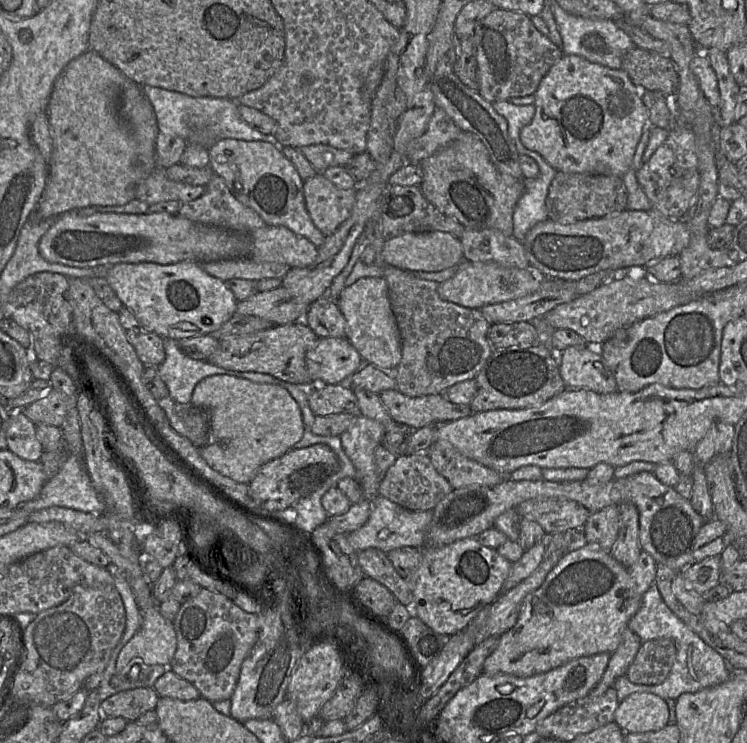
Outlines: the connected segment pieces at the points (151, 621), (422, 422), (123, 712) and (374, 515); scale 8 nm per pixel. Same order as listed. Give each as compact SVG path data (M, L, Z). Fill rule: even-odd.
M158 606L140 609L142 621L139 630L121 649L117 671L133 658L139 657L148 665L168 666L176 651L176 632L173 623L165 619Z
M397 389L384 390L380 400L397 424L414 430L466 418L472 414L470 406L451 403L444 394L409 397Z
M153 688L128 689L103 700L100 710L102 717L123 717L128 722L133 722L148 710L155 709L159 699Z
M379 495L370 500L371 511L367 522L359 529L347 534L348 542L355 551L377 548L388 553L400 547L425 546L426 531L432 519L432 511L410 511Z

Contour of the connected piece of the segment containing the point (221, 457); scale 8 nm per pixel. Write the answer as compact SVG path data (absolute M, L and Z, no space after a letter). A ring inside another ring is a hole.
M229 375L208 376L195 386L190 403L203 408L209 415L209 440L200 448L202 457L211 468L240 483L249 484L260 467L291 450L306 429L296 400L285 388L275 384L256 383Z

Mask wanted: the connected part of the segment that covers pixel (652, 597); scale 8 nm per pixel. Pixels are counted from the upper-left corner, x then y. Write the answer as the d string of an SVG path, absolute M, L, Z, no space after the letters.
M653 584L643 595L639 610L632 617L628 628L642 643L667 638L674 642L676 657L667 678L657 685L637 685L626 676L616 679L612 688L617 692L619 703L633 693L648 692L663 699L676 700L683 693L695 693L725 682L730 675L730 666L725 659L706 644L695 632L685 625L665 604L658 588Z

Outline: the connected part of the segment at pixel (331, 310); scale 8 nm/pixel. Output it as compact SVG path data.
M322 296L308 306L303 321L319 338L346 337L346 321L337 304Z

